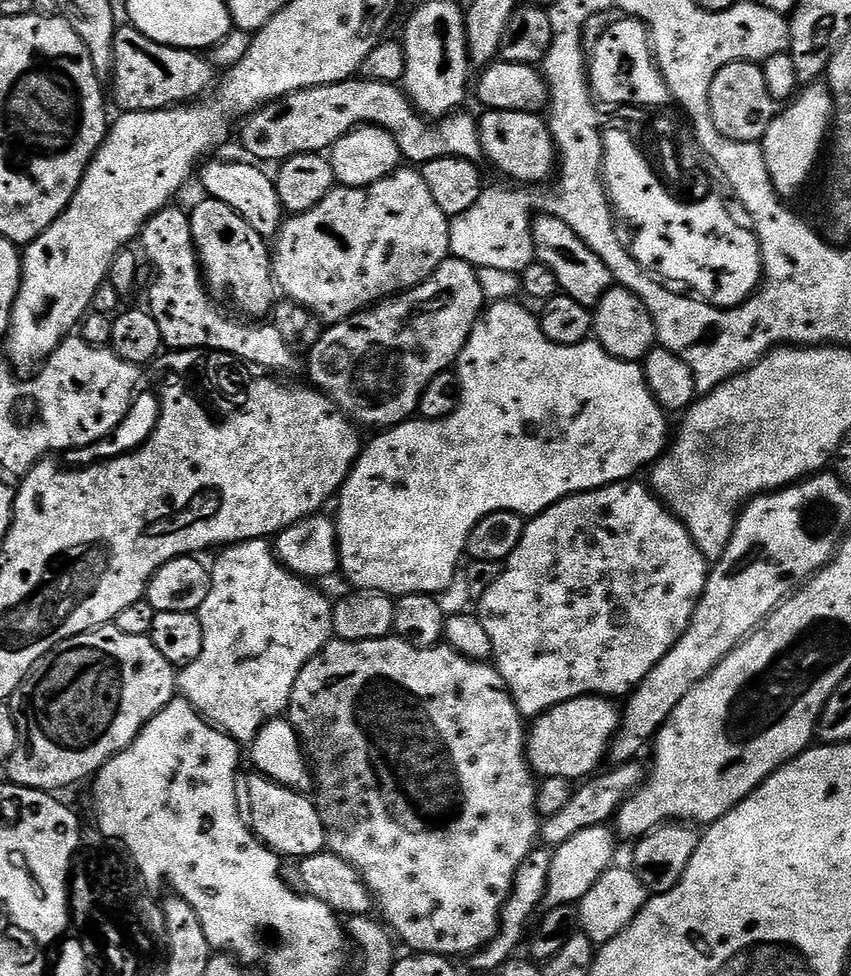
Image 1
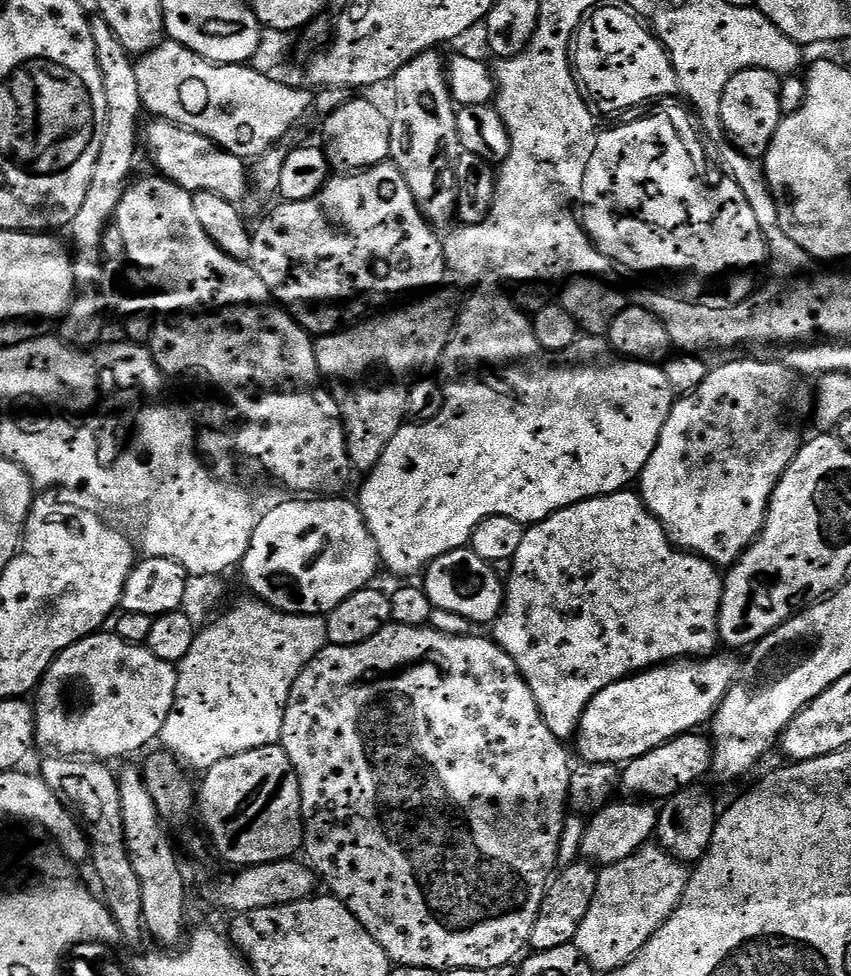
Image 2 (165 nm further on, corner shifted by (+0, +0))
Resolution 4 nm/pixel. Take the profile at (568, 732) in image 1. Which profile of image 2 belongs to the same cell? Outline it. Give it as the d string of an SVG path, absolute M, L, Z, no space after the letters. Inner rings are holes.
M720 655L684 658L649 668L594 694L574 740L580 747L579 759L589 764L623 766L674 738L695 733L699 724L707 725L742 672L738 660L736 664L734 657Z

